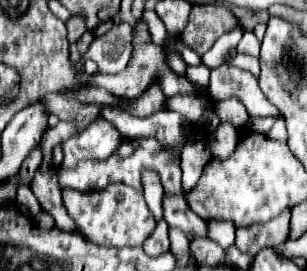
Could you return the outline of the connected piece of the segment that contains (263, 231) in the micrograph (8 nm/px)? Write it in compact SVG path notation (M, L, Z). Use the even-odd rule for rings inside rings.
M284 211L276 219L262 223L262 225L250 225L250 227L240 227L236 231L236 247L242 253L256 255L264 247L274 247L282 241L288 239L290 233L290 211Z

